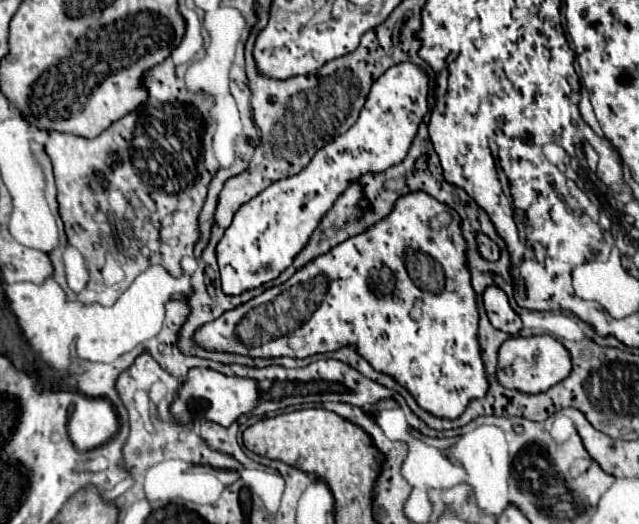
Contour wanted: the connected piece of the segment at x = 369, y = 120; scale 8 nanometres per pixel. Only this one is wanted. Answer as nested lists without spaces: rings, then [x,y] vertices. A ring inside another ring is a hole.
[[[411,62],[389,68],[373,84],[353,128],[321,148],[299,174],[271,184],[237,210],[231,226],[215,248],[221,290],[225,294],[243,294],[245,290],[277,278],[303,250],[325,212],[353,180],[365,172],[383,172],[407,156],[417,126],[427,110],[425,72]],[[383,148],[385,152],[387,148],[393,148],[395,154],[381,154]]]

